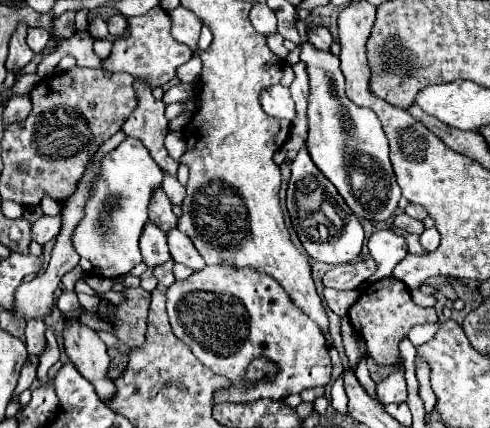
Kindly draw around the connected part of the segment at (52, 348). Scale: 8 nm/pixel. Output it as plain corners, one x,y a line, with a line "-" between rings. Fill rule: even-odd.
47,329
45,332
47,341
47,349
39,357
39,366
37,369
37,378
40,380
41,386
48,382
48,370
60,358
60,351
53,335
52,329

